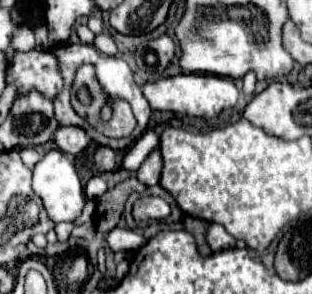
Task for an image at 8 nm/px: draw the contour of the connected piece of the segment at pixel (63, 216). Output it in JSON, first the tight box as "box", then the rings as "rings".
{"box":[33,150,85,222],"rings":[[[51,150],[45,154],[45,158],[33,168],[33,192],[43,200],[43,206],[49,214],[49,218],[57,222],[75,222],[85,206],[85,194],[81,180],[77,176],[77,170],[67,154],[61,150]]]}

